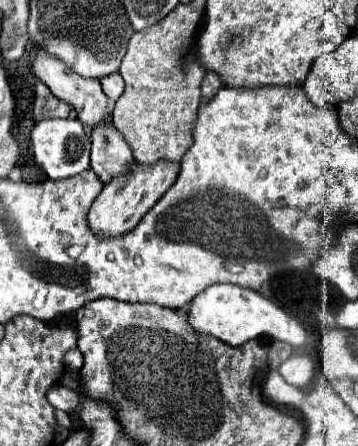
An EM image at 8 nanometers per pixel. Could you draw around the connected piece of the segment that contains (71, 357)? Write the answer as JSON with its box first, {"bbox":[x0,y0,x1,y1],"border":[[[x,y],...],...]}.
{"bbox":[65,348,83,372],"border":[[[73,348],[73,350],[69,350],[69,352],[65,354],[65,366],[67,366],[67,368],[75,368],[75,372],[79,372],[79,368],[83,366],[83,356],[79,354],[77,348]]]}

